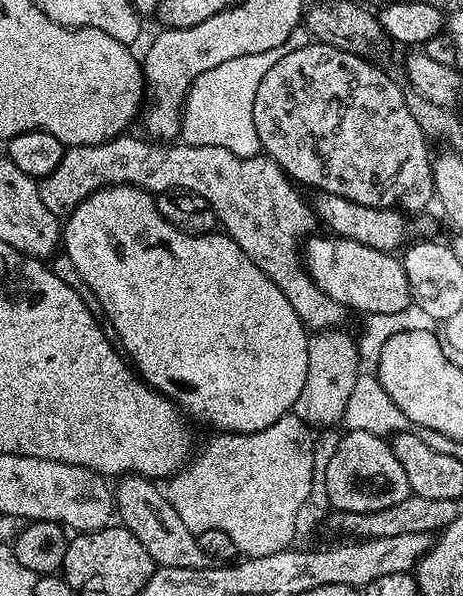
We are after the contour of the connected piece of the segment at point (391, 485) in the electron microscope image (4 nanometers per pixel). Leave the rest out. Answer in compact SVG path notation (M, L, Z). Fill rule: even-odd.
M347 431L339 439L336 454L326 467L326 489L330 508L339 512L384 510L384 506L396 506L412 495L408 474L396 459L391 441L367 432Z

